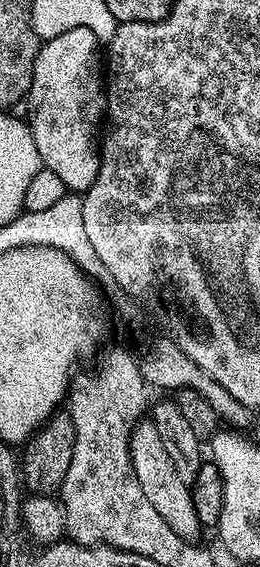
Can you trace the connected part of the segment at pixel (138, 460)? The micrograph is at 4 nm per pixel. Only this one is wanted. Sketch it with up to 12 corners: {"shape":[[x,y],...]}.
{"shape":[[153,419],[130,430],[136,483],[172,531],[204,527]]}

